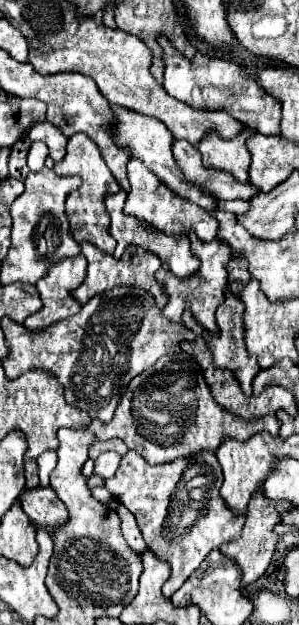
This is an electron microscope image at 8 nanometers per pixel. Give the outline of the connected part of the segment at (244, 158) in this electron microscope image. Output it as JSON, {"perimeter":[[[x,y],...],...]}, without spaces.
{"perimeter":[[[251,128],[241,130],[235,138],[223,138],[217,132],[205,134],[205,138],[197,144],[203,162],[207,166],[215,166],[231,172],[237,180],[247,182],[247,170],[251,166],[251,154],[245,146],[245,140],[254,134]]]}

